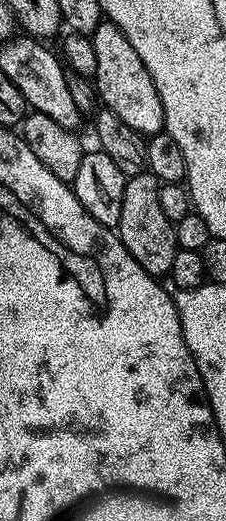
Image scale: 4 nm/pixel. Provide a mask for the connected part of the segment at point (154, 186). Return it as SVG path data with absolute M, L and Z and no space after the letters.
M147 171L127 178L122 191L122 219L118 226L120 242L138 259L138 263L146 272L157 279L171 274L174 255L178 248L176 243L176 226L162 211L162 203L158 200L161 181Z

